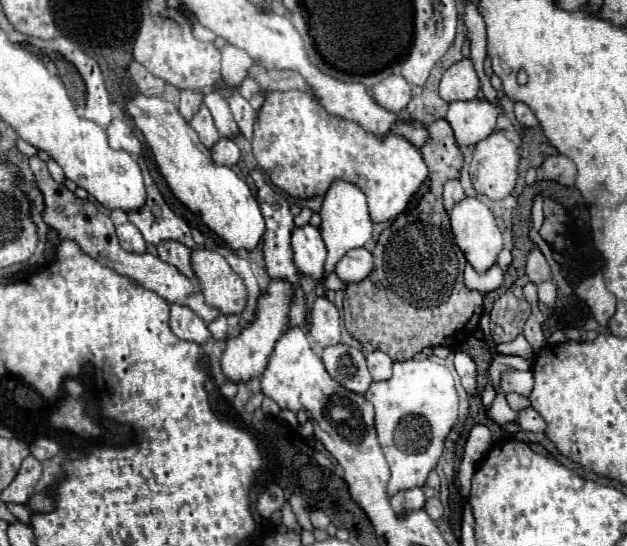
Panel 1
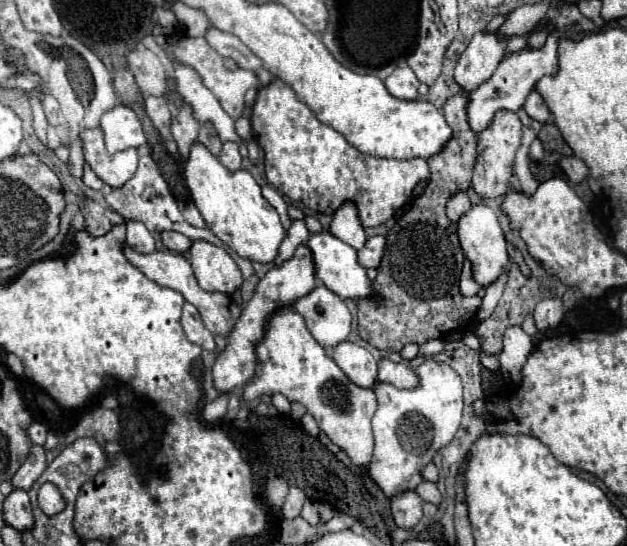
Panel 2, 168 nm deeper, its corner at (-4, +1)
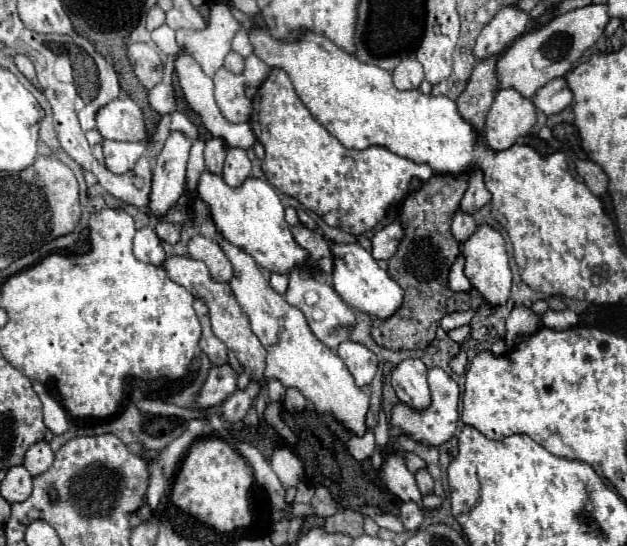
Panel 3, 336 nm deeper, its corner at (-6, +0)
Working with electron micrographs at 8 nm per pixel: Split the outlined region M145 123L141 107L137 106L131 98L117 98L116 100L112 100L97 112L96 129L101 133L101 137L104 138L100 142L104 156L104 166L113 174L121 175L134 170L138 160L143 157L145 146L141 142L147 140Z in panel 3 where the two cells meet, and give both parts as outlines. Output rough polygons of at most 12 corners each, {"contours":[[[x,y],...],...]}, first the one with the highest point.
{"contours":[[[117,98],[99,109],[105,140],[145,142],[141,107]],[[100,142],[104,166],[115,175],[134,170],[141,142]]]}

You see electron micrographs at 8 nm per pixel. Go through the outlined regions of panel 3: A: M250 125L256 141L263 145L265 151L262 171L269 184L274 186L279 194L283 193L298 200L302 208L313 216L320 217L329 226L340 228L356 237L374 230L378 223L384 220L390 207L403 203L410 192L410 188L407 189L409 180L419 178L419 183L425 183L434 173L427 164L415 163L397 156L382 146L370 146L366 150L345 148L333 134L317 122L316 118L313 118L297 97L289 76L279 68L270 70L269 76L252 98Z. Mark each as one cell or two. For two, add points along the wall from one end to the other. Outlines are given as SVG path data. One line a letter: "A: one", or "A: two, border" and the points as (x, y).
A: one

